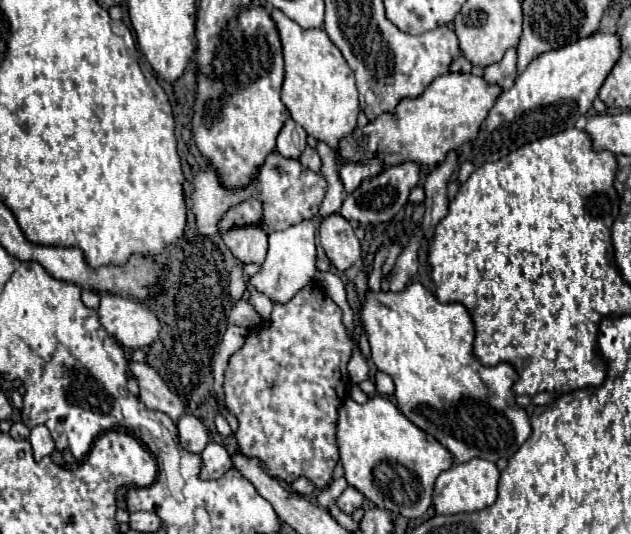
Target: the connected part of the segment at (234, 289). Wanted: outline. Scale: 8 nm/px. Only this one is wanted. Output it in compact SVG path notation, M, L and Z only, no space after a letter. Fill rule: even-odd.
M238 264L230 272L230 296L234 300L240 300L246 292L246 276L244 276L244 264Z

